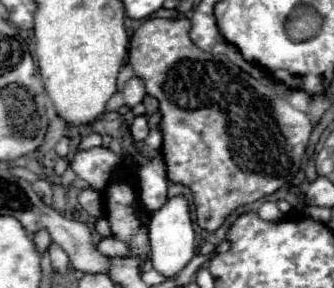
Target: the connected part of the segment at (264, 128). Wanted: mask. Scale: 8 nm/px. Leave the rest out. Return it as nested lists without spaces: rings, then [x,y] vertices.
[[[187,17],[183,19],[147,19],[131,37],[131,43],[129,43],[129,63],[135,71],[135,75],[139,79],[143,79],[145,83],[145,89],[149,95],[153,95],[157,101],[159,101],[159,113],[161,113],[161,123],[159,123],[159,129],[163,133],[163,145],[161,145],[161,155],[163,155],[163,161],[165,161],[165,167],[167,167],[167,179],[171,183],[177,183],[177,185],[183,185],[183,187],[189,187],[191,189],[191,195],[193,195],[193,203],[195,203],[195,213],[197,213],[197,225],[201,229],[207,229],[207,231],[215,231],[223,225],[225,217],[231,215],[235,209],[243,207],[243,205],[249,205],[265,195],[271,195],[273,191],[277,191],[281,185],[289,185],[299,167],[301,167],[301,157],[305,153],[305,147],[309,143],[309,135],[313,131],[313,125],[311,125],[311,119],[307,113],[303,111],[297,111],[295,107],[291,107],[291,103],[281,97],[273,85],[265,83],[265,81],[257,81],[253,79],[249,73],[245,73],[243,69],[239,69],[235,63],[231,63],[227,59],[227,55],[211,55],[211,53],[205,53],[201,51],[189,37],[189,29],[191,29],[191,23]]]

